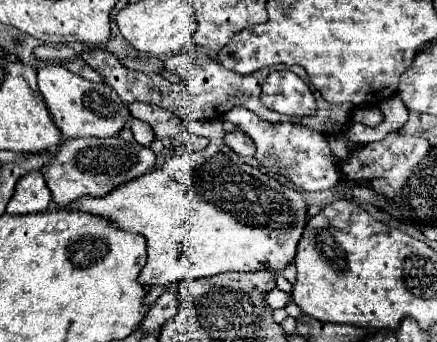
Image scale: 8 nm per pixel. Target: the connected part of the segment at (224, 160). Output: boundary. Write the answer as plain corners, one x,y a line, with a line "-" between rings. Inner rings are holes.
212,138
210,144
200,152
168,158
160,168
114,188
108,192
108,196
84,196
74,200
66,206
66,210
100,216
120,226
120,230
146,236
148,262
138,276
138,282
144,288
166,288
172,282
176,284
186,278
208,278
228,270
248,272
260,270
264,266
282,270
288,262
294,260
298,240
308,220
306,204
300,192
276,182
268,174
262,174
258,168
248,166
224,144
222,138

